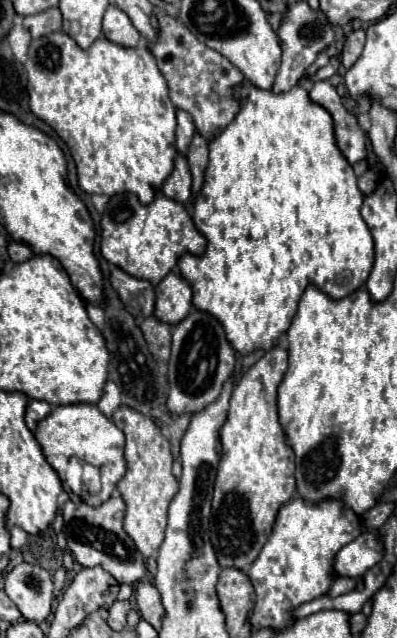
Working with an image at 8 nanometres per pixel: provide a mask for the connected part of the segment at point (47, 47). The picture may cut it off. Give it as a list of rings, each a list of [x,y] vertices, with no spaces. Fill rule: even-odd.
[[[64,31],[58,33],[50,33],[46,37],[38,37],[32,39],[30,47],[28,47],[28,61],[26,61],[26,71],[28,71],[28,95],[30,95],[30,109],[32,113],[42,119],[44,123],[48,123],[58,135],[60,139],[70,147],[70,153],[76,161],[76,169],[78,169],[78,183],[86,193],[104,193],[104,195],[116,195],[116,193],[124,193],[124,191],[132,191],[138,195],[138,199],[146,205],[154,199],[154,193],[158,187],[162,187],[164,179],[172,173],[174,167],[174,157],[176,157],[176,145],[174,145],[174,131],[176,131],[176,107],[172,105],[170,97],[168,97],[168,85],[164,75],[160,73],[154,55],[146,49],[146,47],[122,47],[116,45],[112,41],[108,41],[106,37],[98,37],[88,49],[78,47],[78,43],[66,35]]]

